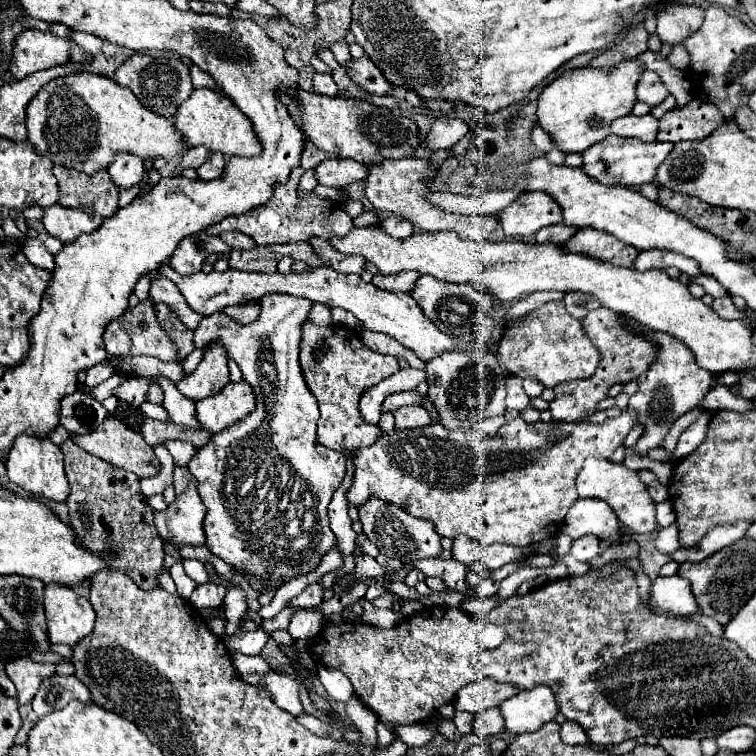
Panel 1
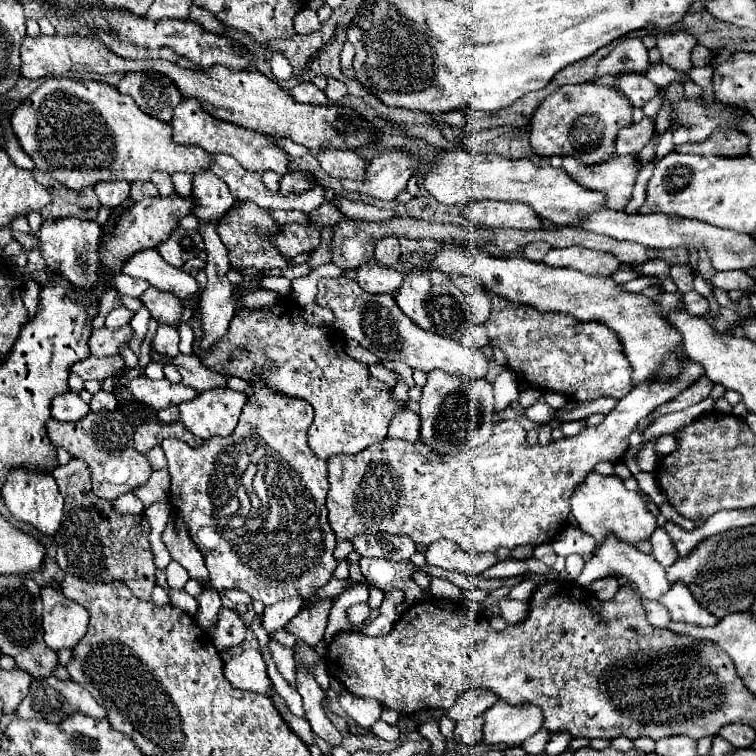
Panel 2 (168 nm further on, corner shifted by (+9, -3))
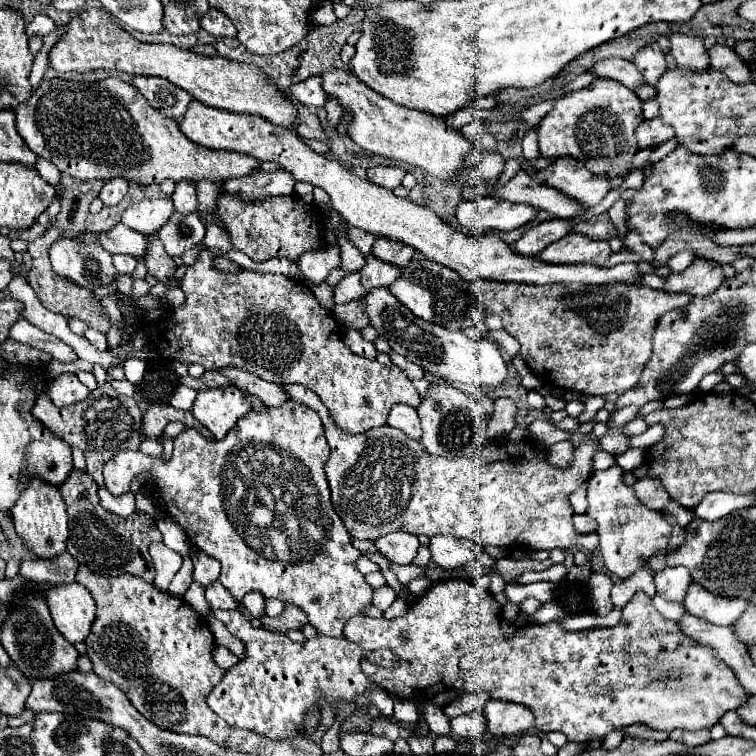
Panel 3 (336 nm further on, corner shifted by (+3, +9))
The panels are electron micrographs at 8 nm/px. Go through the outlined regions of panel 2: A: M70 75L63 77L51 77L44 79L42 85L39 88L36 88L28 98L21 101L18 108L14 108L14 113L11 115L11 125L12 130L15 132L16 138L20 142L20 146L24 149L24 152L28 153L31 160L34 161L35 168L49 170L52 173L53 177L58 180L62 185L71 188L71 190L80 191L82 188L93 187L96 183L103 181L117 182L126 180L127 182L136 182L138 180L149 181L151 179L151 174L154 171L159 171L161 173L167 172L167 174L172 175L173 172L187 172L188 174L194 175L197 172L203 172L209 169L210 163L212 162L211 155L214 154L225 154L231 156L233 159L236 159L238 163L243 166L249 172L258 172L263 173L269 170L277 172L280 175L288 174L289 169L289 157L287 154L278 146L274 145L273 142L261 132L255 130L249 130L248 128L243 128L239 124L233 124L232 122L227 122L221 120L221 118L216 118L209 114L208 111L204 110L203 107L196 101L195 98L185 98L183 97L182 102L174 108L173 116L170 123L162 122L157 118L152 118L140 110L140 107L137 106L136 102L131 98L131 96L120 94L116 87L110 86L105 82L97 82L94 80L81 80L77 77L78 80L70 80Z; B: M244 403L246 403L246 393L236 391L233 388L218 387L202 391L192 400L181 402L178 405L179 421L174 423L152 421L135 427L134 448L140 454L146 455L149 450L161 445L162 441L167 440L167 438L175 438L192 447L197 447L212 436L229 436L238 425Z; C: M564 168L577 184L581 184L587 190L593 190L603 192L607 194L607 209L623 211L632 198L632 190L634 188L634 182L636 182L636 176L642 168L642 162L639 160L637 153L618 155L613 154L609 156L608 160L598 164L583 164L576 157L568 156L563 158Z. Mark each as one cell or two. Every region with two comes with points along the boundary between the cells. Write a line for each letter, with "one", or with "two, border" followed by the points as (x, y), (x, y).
A: two, border (170, 123), (171, 137), (176, 142), (186, 145), (198, 145), (210, 155)
B: two, border (179, 421), (193, 434), (198, 435), (203, 440)
C: one

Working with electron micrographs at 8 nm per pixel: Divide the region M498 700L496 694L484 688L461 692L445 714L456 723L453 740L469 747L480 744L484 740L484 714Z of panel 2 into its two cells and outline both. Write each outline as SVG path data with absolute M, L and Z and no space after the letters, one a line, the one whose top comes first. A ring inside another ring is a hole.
M475 688L475 690L461 692L454 702L454 705L446 711L445 716L449 716L454 723L461 720L470 720L476 716L484 715L488 708L498 702L499 697L493 694L491 690L484 688Z
M484 715L470 720L461 720L456 723L453 740L456 743L466 744L469 747L480 744L484 740Z

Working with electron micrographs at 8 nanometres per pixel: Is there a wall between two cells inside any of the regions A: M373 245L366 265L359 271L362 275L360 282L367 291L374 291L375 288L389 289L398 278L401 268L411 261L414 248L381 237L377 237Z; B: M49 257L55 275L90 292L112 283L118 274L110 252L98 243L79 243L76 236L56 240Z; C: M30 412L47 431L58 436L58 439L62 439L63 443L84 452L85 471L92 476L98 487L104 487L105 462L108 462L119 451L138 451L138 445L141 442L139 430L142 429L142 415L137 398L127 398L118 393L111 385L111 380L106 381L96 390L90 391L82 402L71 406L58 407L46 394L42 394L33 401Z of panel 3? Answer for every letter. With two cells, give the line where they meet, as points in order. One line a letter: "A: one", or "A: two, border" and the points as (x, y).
A: two, border (370, 255), (377, 257), (383, 262), (392, 263), (400, 269)
B: one
C: one

